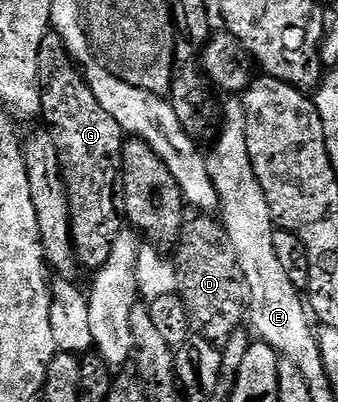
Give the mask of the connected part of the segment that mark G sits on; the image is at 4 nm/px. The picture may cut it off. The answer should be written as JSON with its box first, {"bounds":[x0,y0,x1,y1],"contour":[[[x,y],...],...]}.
{"bounds":[39,30,125,270],"contour":[[[49,30],[45,38],[41,38],[39,51],[39,74],[43,77],[41,120],[53,138],[53,146],[57,146],[57,158],[63,175],[63,185],[71,199],[71,241],[75,244],[75,253],[84,269],[96,270],[105,266],[109,258],[110,246],[120,231],[125,228],[125,220],[121,215],[121,204],[117,199],[117,189],[121,184],[123,170],[123,145],[125,133],[105,110],[101,110],[101,102],[93,98],[93,90],[87,85],[83,73],[67,52],[65,42],[61,42],[54,30]]]}

